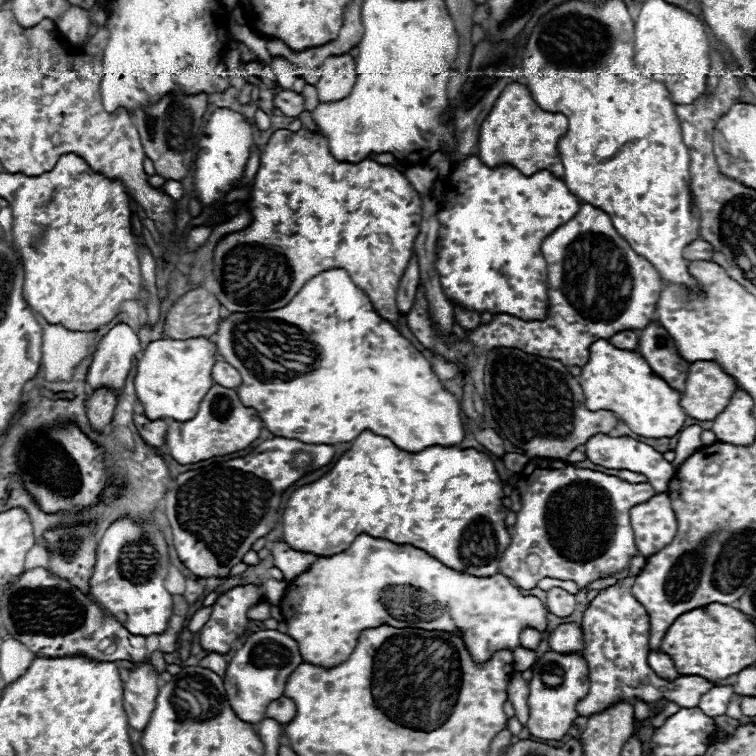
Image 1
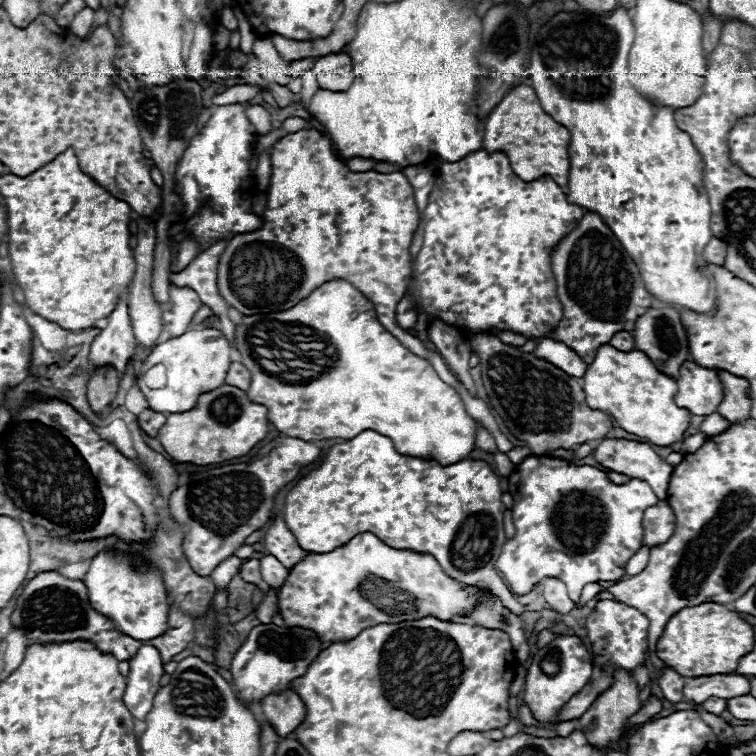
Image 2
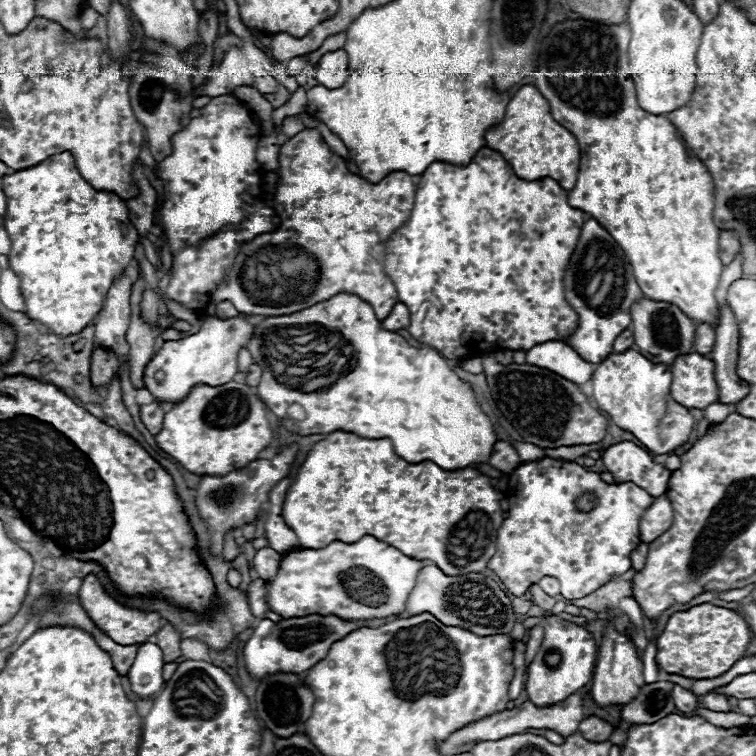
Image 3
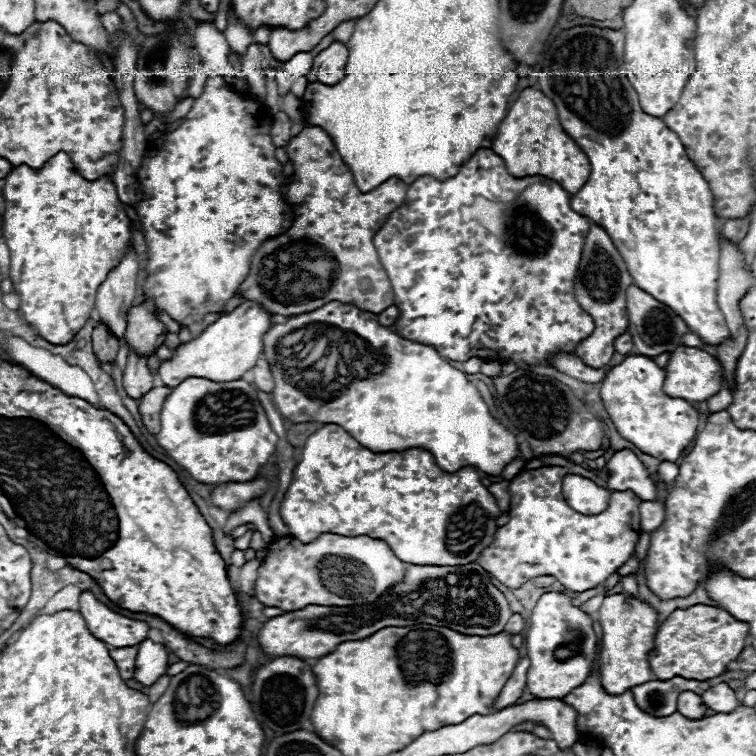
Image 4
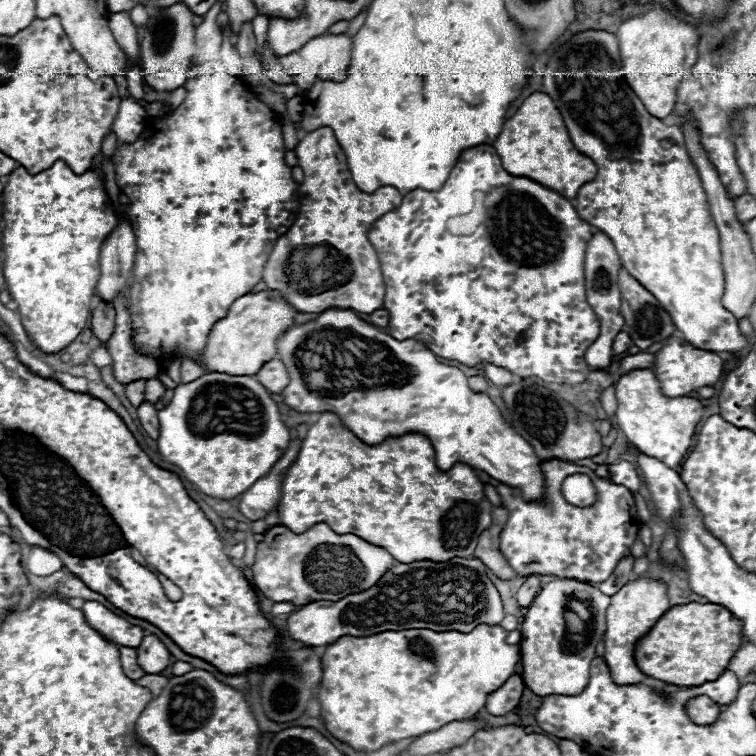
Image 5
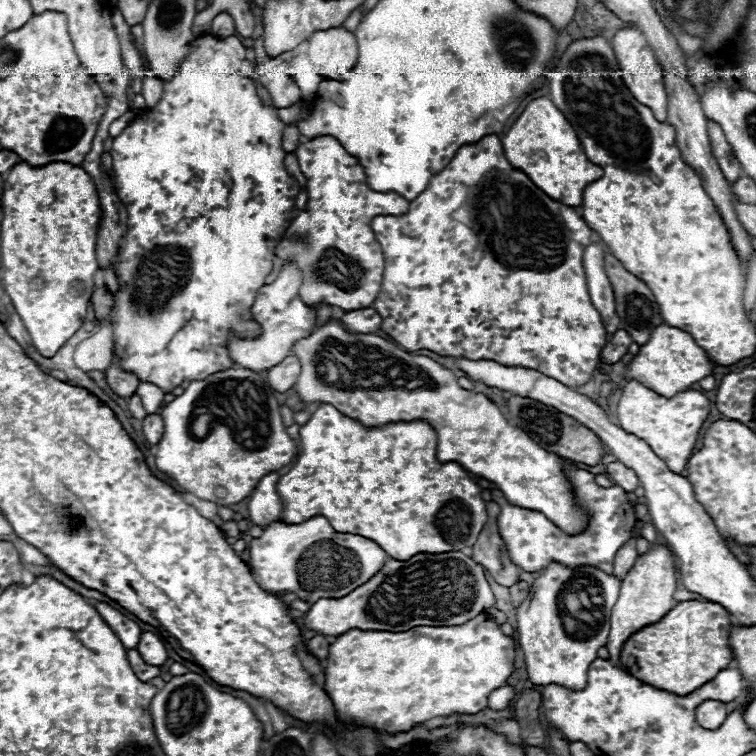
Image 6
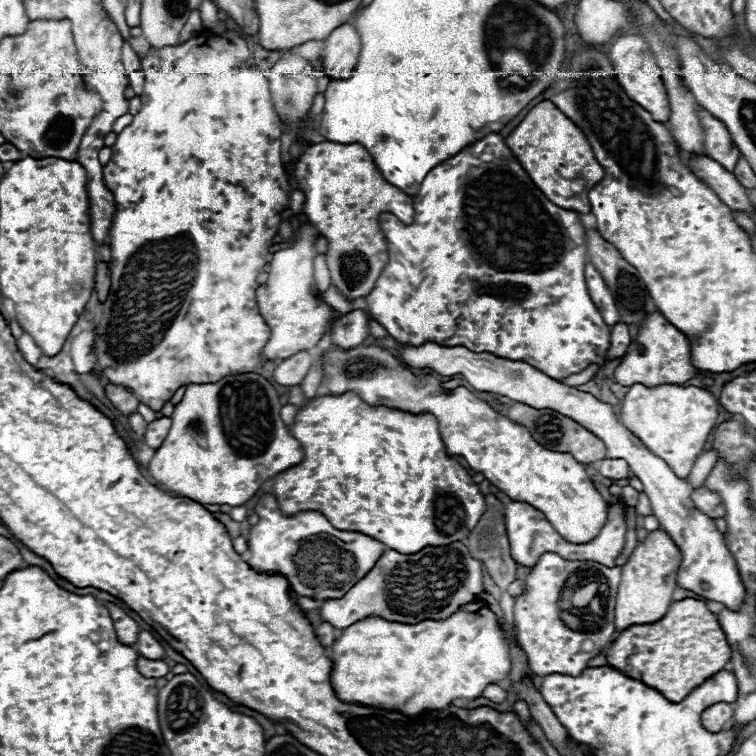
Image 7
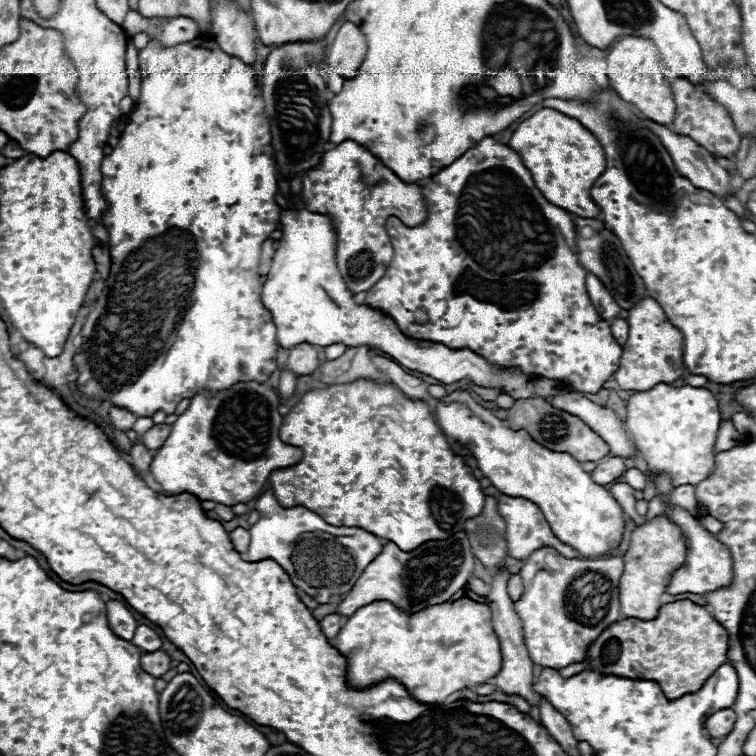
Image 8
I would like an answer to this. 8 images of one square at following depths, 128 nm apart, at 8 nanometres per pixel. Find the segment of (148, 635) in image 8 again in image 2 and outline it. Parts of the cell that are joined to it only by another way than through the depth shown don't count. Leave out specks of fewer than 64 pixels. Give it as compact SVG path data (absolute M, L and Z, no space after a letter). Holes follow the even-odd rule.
M142 646L130 660L130 674L126 678L124 704L136 720L144 720L152 710L152 700L160 690L160 676L164 662L154 646Z

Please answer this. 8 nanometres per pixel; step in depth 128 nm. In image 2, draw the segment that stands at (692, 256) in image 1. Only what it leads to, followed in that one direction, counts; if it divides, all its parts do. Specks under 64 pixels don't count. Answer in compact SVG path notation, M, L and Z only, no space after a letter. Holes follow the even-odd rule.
M712 238L712 240L708 242L708 246L704 248L702 260L722 266L722 264L724 264L724 258L726 258L726 242L720 240L720 238Z

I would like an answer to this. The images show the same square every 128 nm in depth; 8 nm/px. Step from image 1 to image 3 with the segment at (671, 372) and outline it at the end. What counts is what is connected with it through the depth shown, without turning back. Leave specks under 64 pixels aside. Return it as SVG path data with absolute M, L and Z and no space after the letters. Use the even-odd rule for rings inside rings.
M644 298L640 304L634 304L630 310L632 316L632 334L634 344L640 354L644 354L654 364L672 364L680 354L690 354L696 338L696 324L690 320L678 306L668 302L654 302Z

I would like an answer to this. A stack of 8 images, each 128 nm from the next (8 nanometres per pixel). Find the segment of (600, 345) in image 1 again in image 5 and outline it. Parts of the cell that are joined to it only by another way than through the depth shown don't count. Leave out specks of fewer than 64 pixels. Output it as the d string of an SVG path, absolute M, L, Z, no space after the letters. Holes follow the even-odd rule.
M650 368L630 370L622 374L614 384L618 408L616 408L616 424L624 432L624 436L644 454L662 460L666 466L676 468L686 450L692 444L696 434L696 426L702 420L702 404L689 396L668 398L660 390L660 382Z

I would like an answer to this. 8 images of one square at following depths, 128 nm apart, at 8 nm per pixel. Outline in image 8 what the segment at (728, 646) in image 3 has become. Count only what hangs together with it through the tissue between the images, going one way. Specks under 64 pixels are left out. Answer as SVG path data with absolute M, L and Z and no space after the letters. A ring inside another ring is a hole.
M678 600L664 604L654 620L626 618L608 626L600 638L589 646L587 657L596 660L600 655L600 662L592 666L594 670L600 668L604 674L622 678L654 680L670 700L676 700L684 694L700 690L708 676L726 664L726 652L728 632L722 628L722 624L718 624L704 606L698 606L690 600ZM604 642L608 644L604 646ZM602 662L610 664L600 666Z

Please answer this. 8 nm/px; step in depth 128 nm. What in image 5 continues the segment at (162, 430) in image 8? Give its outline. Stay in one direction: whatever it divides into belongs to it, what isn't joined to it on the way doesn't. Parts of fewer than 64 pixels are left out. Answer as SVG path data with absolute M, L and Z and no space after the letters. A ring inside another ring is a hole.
M144 400L138 406L138 420L140 420L142 428L148 432L148 436L156 440L158 438L158 414L156 414L154 404L150 404L150 402Z

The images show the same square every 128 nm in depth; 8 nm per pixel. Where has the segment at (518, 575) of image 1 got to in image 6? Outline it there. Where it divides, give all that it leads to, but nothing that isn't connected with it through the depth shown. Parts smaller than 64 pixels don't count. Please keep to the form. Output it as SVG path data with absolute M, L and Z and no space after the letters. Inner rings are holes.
M566 466L564 468L566 480L576 488L576 498L580 508L592 510L592 522L586 526L584 532L580 534L566 534L560 530L552 520L548 520L544 514L520 506L512 506L504 494L494 488L492 498L500 504L500 536L504 538L504 544L508 546L508 556L516 566L520 566L524 572L538 572L548 562L560 562L564 566L596 566L598 570L604 570L606 574L612 572L614 568L614 556L616 552L632 538L634 522L624 526L626 516L632 516L632 504L626 498L626 492L620 486L610 486L602 488L594 482L594 474L588 470L578 470L576 466Z

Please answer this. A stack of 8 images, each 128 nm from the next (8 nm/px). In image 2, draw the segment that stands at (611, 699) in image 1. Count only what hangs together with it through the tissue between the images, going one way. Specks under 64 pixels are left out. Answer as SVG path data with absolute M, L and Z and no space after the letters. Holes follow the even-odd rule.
M598 600L592 614L586 618L586 632L588 632L588 640L590 640L590 650L594 654L592 678L584 686L584 690L578 692L576 696L572 696L570 702L562 708L562 712L560 712L562 722L580 718L588 710L588 706L592 706L592 702L596 702L596 698L604 690L608 690L608 686L612 686L612 674L618 668L634 674L634 670L640 664L646 664L648 618L640 610L636 610L632 606L626 606L618 600ZM714 674L714 676L698 676L688 678L682 690L684 702L702 704L710 696L718 698L736 698L750 692L750 682L746 676L740 674Z

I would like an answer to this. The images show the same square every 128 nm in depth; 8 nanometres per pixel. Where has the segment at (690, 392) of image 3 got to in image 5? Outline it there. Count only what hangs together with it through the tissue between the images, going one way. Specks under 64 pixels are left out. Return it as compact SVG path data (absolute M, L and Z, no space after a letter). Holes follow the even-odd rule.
M670 336L664 342L664 346L658 350L656 362L652 364L652 368L660 380L662 392L670 398L676 398L676 396L686 396L690 392L696 392L704 386L716 386L722 378L722 364L724 360L716 352L700 350L688 344L686 340L682 340L680 336Z

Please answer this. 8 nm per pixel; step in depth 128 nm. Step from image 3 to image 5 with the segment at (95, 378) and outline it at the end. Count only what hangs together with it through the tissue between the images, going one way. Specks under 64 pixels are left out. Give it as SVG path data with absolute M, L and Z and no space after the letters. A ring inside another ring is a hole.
M100 302L94 310L92 310L92 334L96 334L96 338L106 346L110 336L114 334L114 306L112 304L104 304Z

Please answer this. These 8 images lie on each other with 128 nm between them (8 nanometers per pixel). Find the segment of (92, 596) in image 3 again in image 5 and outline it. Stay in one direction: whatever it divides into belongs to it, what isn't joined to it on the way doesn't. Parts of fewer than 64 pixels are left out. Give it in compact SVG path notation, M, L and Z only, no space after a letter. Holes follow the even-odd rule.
M86 600L82 610L84 610L86 622L96 632L100 632L106 640L110 640L118 646L128 646L128 648L140 646L140 642L144 638L144 630L140 626L132 626L128 620L116 616L106 606L102 606L100 602L94 602L94 600Z

